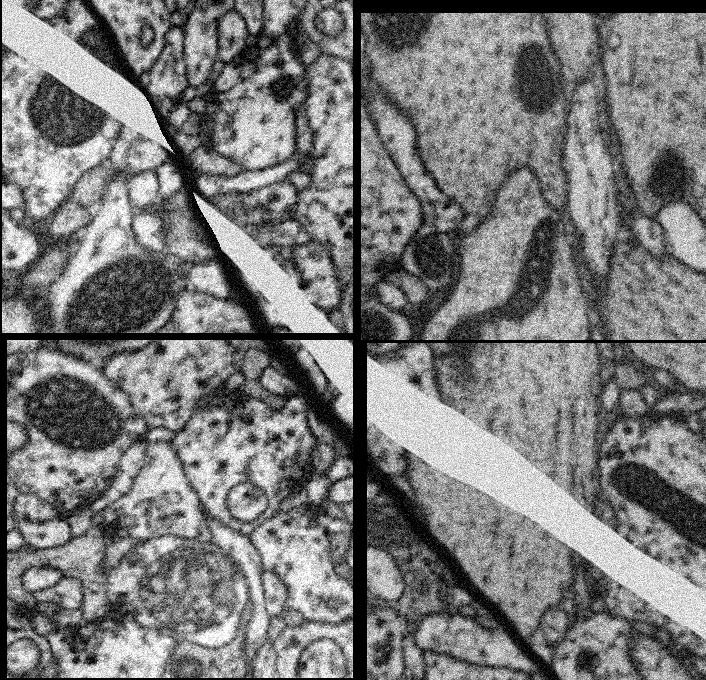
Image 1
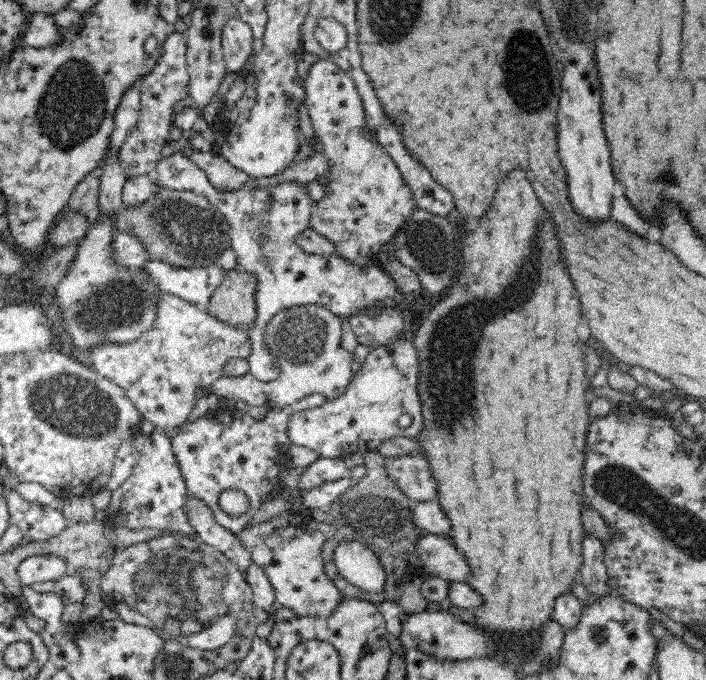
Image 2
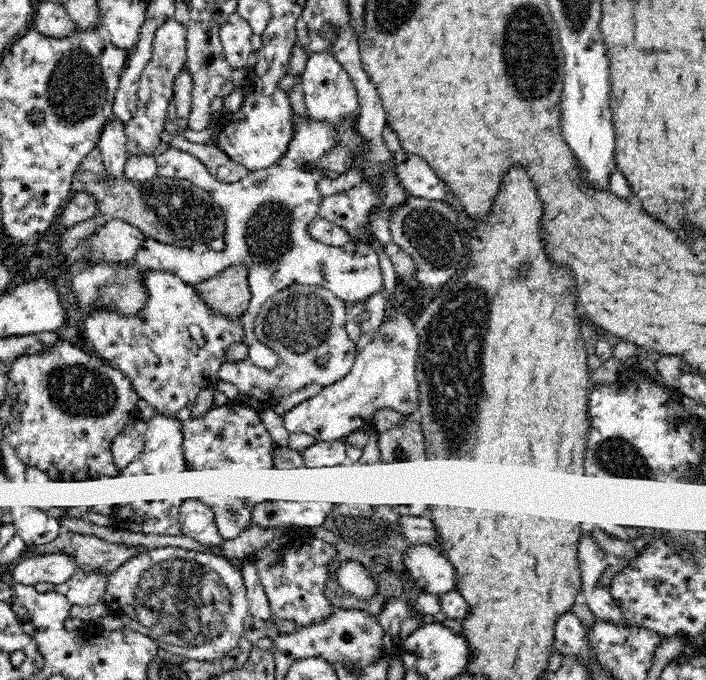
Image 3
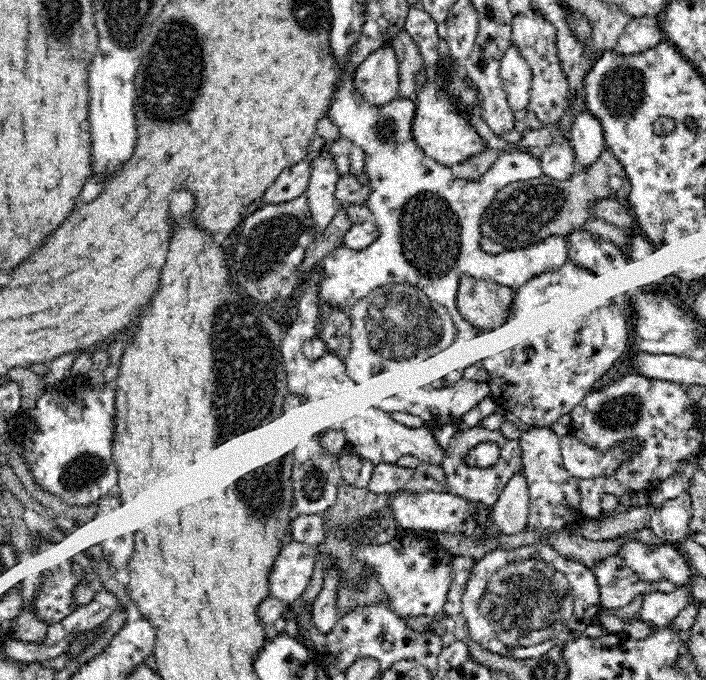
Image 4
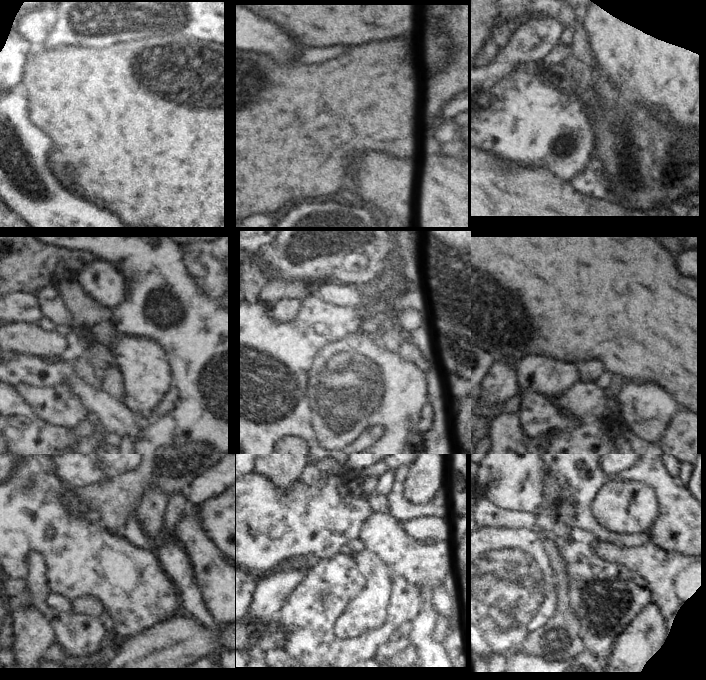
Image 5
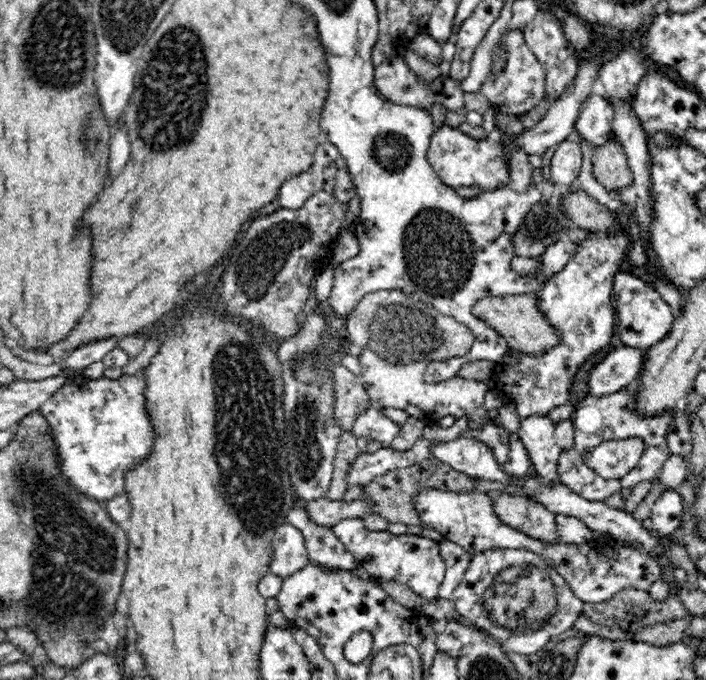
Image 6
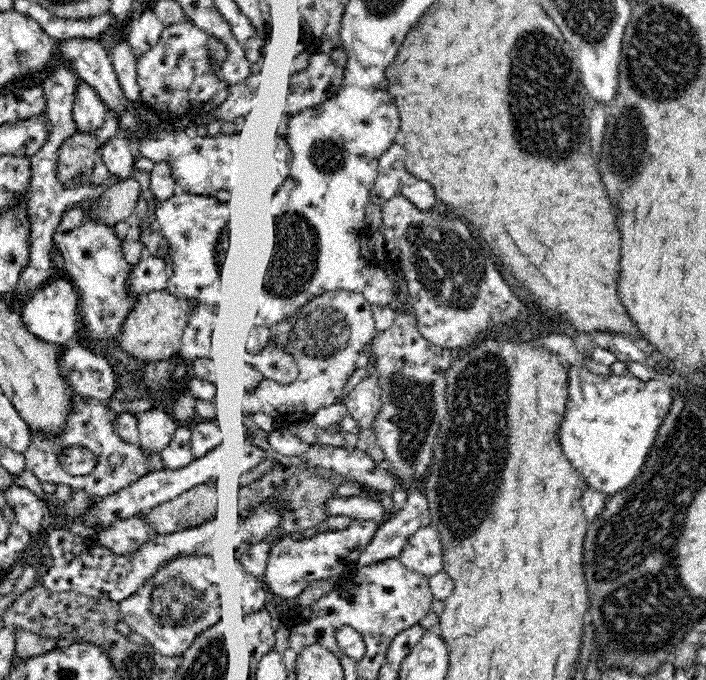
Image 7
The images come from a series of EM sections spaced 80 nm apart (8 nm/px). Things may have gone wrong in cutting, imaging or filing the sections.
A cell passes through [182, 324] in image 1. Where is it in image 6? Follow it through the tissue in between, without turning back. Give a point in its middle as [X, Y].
[576, 301]

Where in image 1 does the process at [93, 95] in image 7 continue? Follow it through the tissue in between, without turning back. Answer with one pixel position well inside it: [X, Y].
[112, 294]

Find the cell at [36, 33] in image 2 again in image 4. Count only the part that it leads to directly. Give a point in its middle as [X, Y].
[641, 33]

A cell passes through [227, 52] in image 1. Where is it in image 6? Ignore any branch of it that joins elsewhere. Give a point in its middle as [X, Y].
[471, 31]

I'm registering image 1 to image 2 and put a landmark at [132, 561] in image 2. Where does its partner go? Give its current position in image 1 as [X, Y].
[138, 564]

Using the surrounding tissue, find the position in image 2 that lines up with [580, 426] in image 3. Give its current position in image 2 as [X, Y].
[579, 451]

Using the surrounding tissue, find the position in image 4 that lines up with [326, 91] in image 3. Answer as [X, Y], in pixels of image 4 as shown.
[374, 86]

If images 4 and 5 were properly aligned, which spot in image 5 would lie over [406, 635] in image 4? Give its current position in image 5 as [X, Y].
[570, 486]

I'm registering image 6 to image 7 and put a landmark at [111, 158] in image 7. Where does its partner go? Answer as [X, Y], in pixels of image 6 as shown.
[576, 159]

